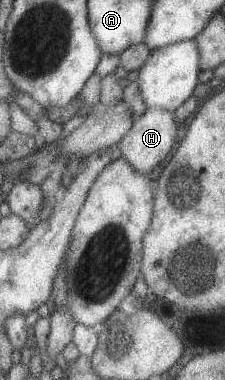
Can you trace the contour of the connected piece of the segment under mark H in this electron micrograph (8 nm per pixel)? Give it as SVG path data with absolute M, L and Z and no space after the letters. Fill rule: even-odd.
M146 109L139 117L134 118L130 130L119 140L121 156L137 171L148 174L161 160L164 160L174 142L178 122L175 121L174 111L162 109Z

